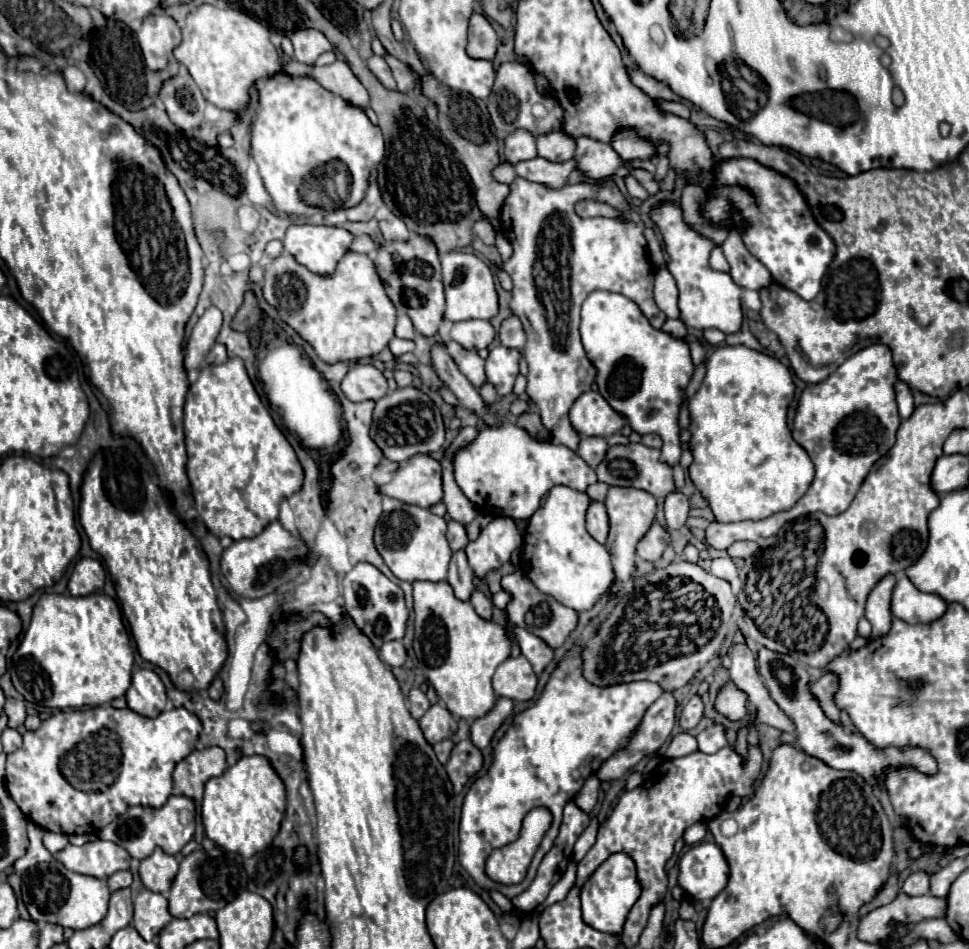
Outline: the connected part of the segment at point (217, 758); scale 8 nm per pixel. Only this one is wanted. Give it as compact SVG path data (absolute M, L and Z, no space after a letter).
M212 746L204 750L194 750L182 762L178 762L172 772L174 794L182 794L200 802L204 794L204 784L210 778L220 776L224 770L226 770L226 754L222 748Z

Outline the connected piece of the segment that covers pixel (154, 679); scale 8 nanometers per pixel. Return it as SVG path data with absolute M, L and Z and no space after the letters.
M144 668L136 670L132 674L132 686L126 692L126 702L130 710L142 716L148 716L148 718L158 716L168 702L164 684L158 678L158 674Z

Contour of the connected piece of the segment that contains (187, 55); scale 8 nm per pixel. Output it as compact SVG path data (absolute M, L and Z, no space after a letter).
M202 4L186 16L182 42L174 56L188 68L208 102L234 114L240 114L248 106L250 88L256 80L282 70L278 52L270 42L269 26L264 22L256 22L240 10L220 10L210 4Z

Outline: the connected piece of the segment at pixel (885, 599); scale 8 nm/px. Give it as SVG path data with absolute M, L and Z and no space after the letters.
M886 576L884 580L880 580L874 590L868 596L866 602L866 618L872 624L872 636L884 636L890 630L892 624L892 614L890 614L890 598L892 598L892 590L894 590L896 578L894 576Z

